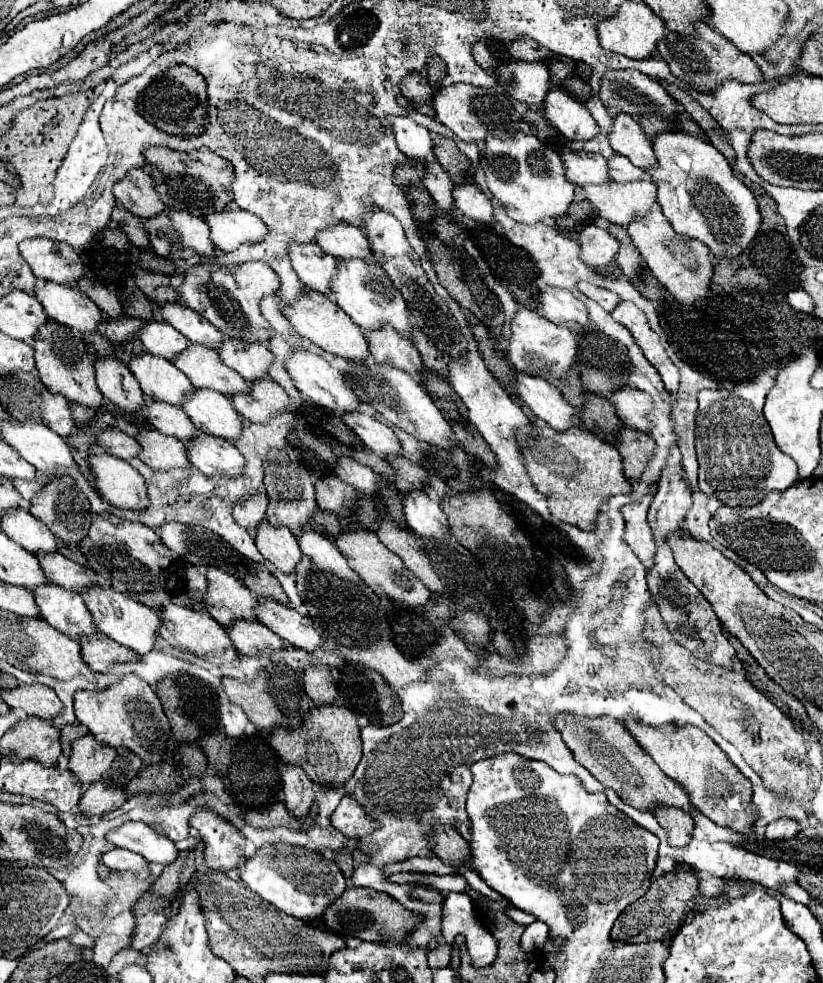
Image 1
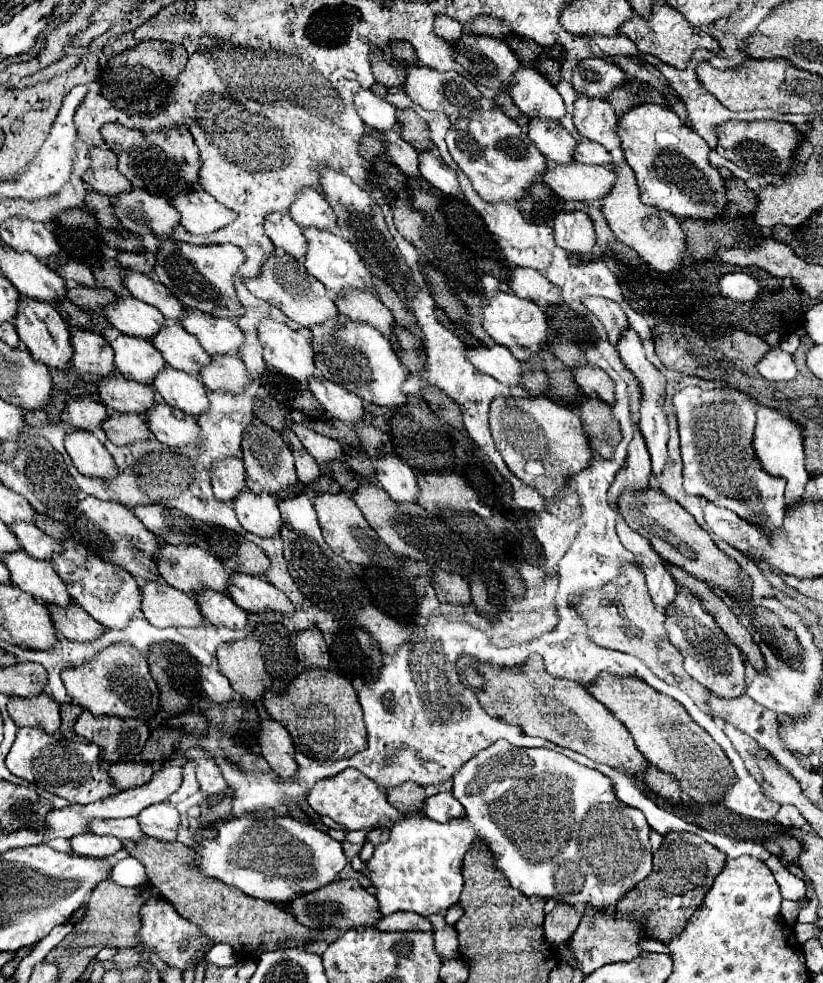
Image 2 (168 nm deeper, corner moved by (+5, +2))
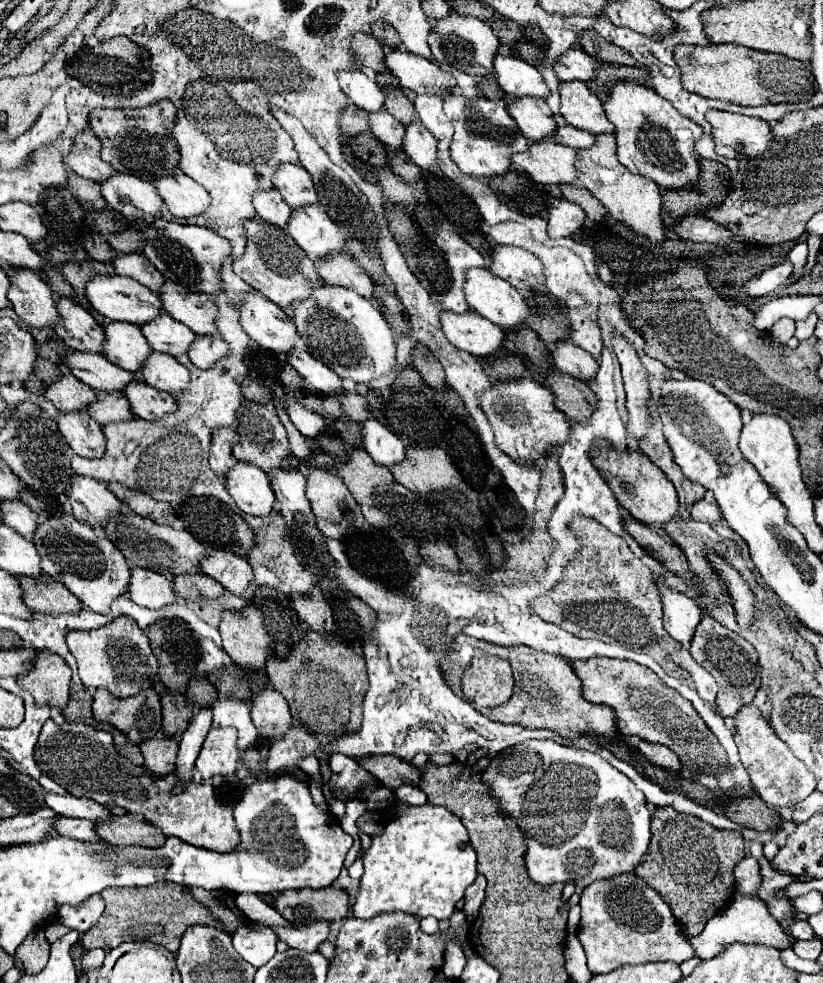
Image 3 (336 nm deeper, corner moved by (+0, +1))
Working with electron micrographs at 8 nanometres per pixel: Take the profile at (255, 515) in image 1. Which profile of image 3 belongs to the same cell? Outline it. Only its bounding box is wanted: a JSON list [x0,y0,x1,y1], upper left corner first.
[209,427,237,477]

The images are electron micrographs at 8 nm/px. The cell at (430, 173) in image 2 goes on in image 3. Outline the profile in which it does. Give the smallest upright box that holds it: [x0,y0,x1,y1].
[403,119,441,173]

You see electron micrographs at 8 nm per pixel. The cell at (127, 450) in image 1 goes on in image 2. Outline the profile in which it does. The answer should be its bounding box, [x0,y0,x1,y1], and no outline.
[60,398,108,432]

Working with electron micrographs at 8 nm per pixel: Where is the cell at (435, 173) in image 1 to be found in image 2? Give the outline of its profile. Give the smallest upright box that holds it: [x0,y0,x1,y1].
[384,132,420,178]

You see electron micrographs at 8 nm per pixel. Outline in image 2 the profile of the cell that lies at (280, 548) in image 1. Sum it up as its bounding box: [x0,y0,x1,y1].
[234,490,282,538]

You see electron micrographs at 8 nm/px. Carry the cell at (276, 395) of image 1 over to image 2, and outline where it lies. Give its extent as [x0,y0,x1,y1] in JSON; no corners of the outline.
[200,356,248,396]

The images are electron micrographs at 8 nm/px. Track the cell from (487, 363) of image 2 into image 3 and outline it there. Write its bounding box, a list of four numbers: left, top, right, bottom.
[441,311,503,357]

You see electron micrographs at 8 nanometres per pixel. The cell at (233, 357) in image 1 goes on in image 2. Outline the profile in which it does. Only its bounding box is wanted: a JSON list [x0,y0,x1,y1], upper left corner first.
[182,308,244,356]

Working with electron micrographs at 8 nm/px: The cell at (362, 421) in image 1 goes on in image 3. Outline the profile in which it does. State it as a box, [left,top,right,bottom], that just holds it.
[287,347,343,397]

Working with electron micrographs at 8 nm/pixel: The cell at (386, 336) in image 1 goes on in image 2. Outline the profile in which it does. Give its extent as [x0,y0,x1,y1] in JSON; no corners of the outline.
[334,292,394,338]

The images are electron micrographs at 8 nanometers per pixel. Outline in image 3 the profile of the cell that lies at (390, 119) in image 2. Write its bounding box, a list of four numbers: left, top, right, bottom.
[337,69,385,113]

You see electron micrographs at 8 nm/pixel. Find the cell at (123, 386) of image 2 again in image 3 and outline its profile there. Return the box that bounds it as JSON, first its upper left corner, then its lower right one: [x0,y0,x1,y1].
[61,351,135,391]

